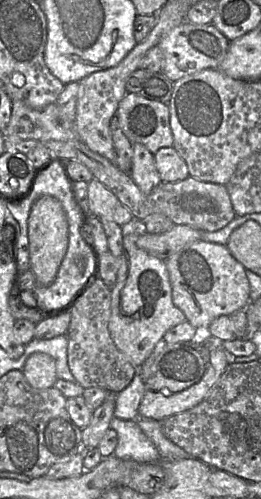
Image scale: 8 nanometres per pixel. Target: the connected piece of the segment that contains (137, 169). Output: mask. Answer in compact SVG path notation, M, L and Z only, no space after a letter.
M133 144L133 160L130 172L140 190L149 194L162 180L156 169L155 157L143 144Z

